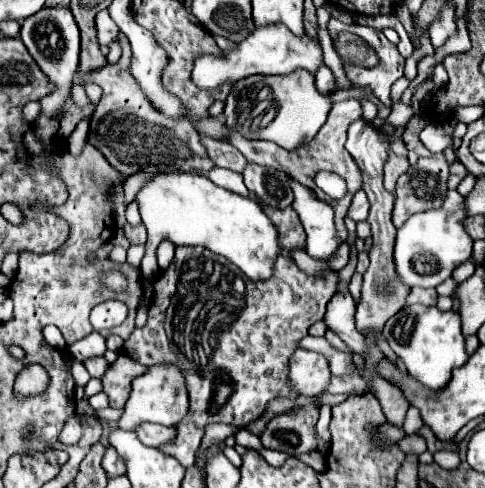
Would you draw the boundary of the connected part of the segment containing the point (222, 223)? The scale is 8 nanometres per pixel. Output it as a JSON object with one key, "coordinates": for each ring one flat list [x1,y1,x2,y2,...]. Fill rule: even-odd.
{"coordinates":[[163,174,155,176,137,194,141,220,149,232,147,250,141,262,141,275,153,280,159,271,156,258,157,246,161,240,171,240,175,246,205,246,215,254,229,258,237,268,249,276,249,280,269,280,273,276,273,264,281,254,279,232,275,224,267,218,261,204,253,198,239,196,205,176,197,174]]}

